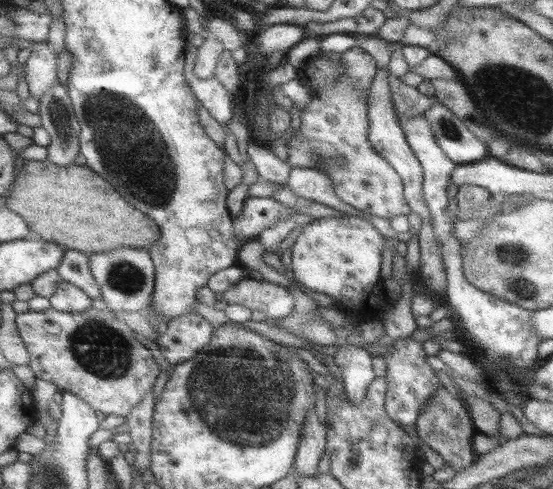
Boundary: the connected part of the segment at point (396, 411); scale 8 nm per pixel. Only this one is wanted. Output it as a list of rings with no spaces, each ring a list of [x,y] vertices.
[[[408,336],[396,340],[394,343],[397,350],[385,356],[389,365],[388,374],[386,374],[389,391],[385,408],[390,417],[400,423],[402,427],[416,427],[426,403],[430,401],[432,395],[436,395],[440,389],[444,389],[444,385],[434,367],[428,363],[428,352],[424,349],[422,342],[414,341]]]

